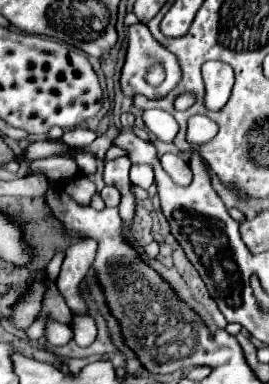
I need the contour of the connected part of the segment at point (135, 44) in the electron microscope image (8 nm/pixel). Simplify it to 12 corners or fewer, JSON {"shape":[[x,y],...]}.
{"shape":[[148,26],[128,28],[128,54],[122,68],[126,96],[140,94],[154,64],[166,76],[159,86],[180,80],[178,60],[162,48]]}

